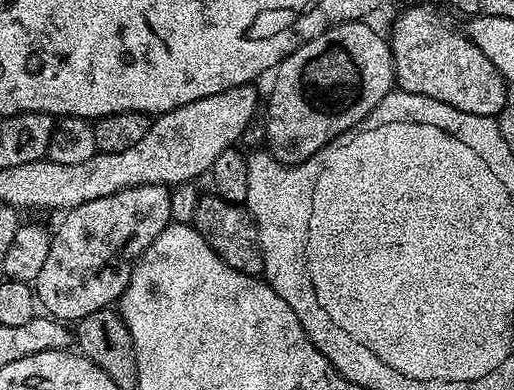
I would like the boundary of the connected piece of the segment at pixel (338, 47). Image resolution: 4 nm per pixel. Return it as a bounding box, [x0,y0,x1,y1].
[264,21,395,166]

